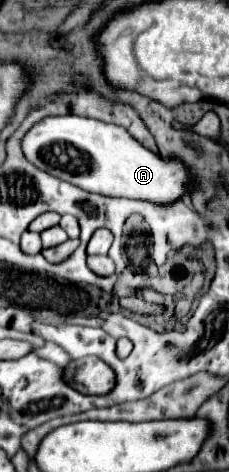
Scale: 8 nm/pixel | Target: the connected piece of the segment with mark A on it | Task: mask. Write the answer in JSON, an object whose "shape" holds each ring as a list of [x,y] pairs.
{"shape":[[[76,114],[46,116],[36,122],[22,138],[22,152],[36,168],[78,188],[104,196],[140,198],[168,204],[180,198],[188,190],[190,182],[186,168],[178,160],[156,156],[116,124]]]}

